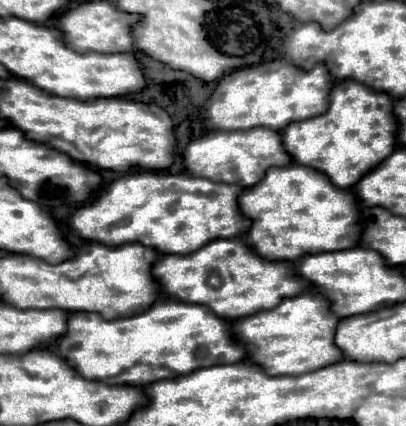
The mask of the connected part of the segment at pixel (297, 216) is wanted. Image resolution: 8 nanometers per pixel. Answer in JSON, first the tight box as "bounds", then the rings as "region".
{"bounds":[237,166,361,262],"region":[[[307,166],[269,168],[257,186],[241,192],[237,204],[241,214],[251,220],[245,242],[257,254],[265,254],[265,258],[295,262],[307,254],[353,248],[361,236],[361,216],[355,196],[349,190],[339,190],[327,176]]]}

